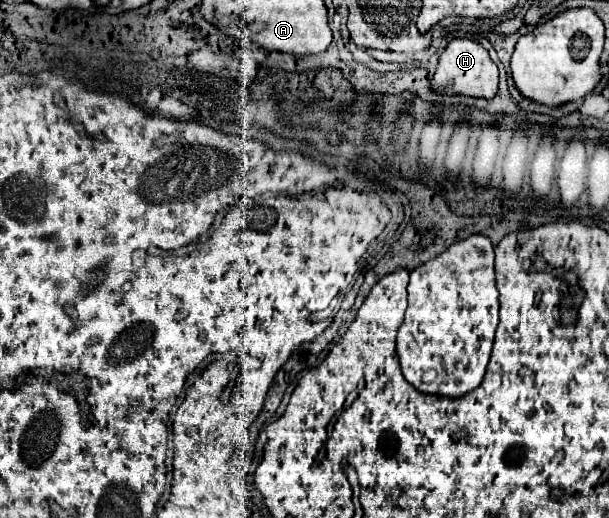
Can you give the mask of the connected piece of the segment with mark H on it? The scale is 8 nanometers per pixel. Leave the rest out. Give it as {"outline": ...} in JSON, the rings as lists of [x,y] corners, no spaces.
{"outline":[[[455,37],[449,41],[445,51],[439,57],[439,65],[435,77],[431,79],[431,87],[445,95],[471,95],[471,97],[495,97],[499,87],[499,69],[491,61],[489,51],[467,37]]]}

